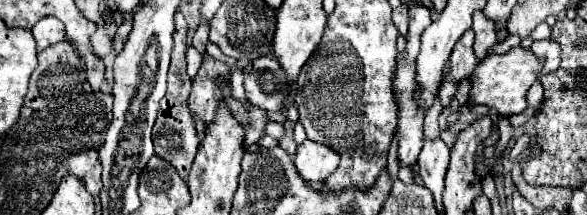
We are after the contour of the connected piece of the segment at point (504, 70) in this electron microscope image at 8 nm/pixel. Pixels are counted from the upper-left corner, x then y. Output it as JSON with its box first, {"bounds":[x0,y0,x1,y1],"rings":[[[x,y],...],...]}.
{"bounds":[468,46,542,116],"rings":[[[522,46],[512,48],[506,54],[492,54],[478,62],[478,66],[472,70],[472,88],[470,88],[470,100],[468,106],[480,104],[494,108],[498,116],[514,116],[526,110],[526,92],[536,82],[538,70],[542,70],[542,58],[534,56],[532,50],[524,50]]]}

